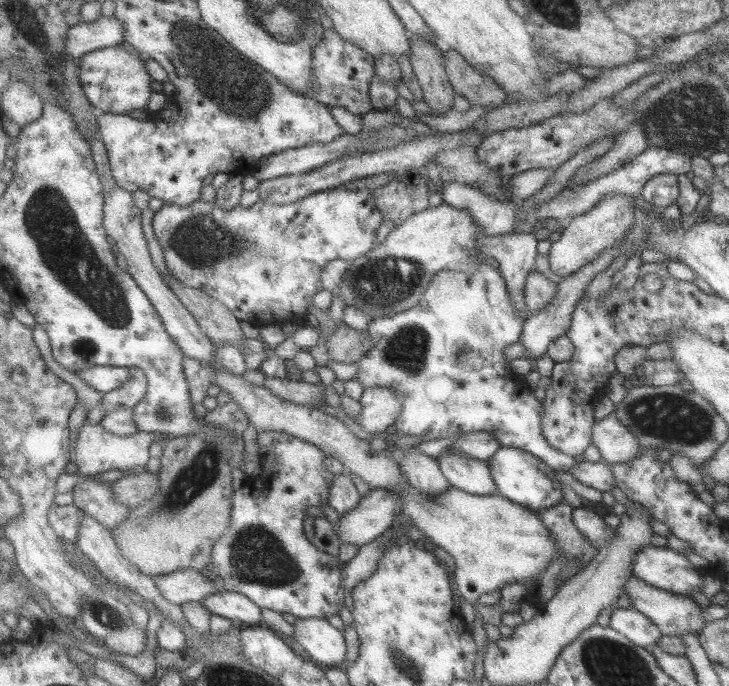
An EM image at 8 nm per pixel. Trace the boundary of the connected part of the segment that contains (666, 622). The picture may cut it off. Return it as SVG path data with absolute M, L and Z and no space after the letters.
M629 577L624 583L622 594L629 598L629 604L633 609L647 616L657 626L662 635L697 634L697 632L703 629L703 625L705 625L703 609L699 608L691 599L651 587L638 578Z

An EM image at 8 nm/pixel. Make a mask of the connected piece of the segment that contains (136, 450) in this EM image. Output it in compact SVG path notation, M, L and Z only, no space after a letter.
M85 422L81 427L81 433L77 437L75 445L75 459L81 476L95 476L109 470L129 471L131 473L141 472L147 468L147 462L151 460L152 444L157 442L157 434L151 432L137 432L129 436L121 436L107 431L100 423L90 424Z

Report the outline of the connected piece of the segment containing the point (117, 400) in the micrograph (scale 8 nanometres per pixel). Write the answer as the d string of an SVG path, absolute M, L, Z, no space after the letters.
M137 366L131 367L131 373L125 386L102 395L101 406L104 414L121 407L133 408L147 395L149 382L145 371Z

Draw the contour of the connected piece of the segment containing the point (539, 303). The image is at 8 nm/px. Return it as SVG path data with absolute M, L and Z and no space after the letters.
M534 269L529 271L523 289L524 304L529 314L544 310L549 302L553 301L555 293L557 293L557 284Z

